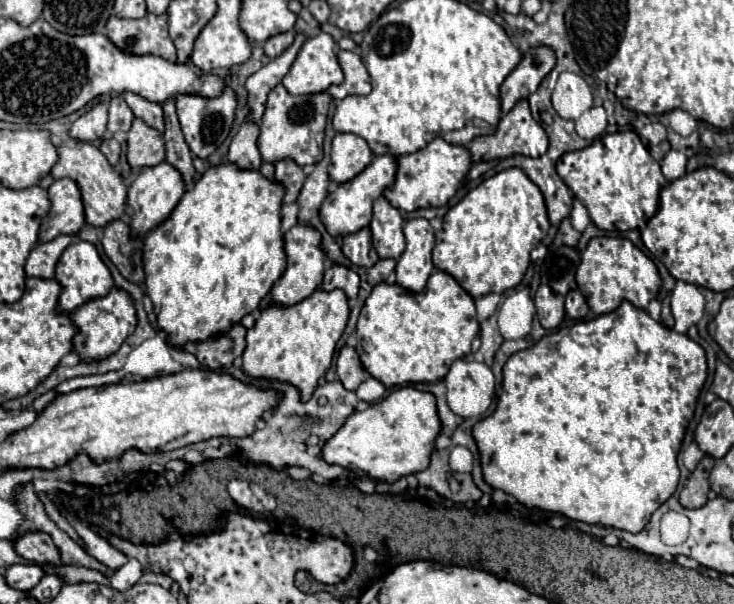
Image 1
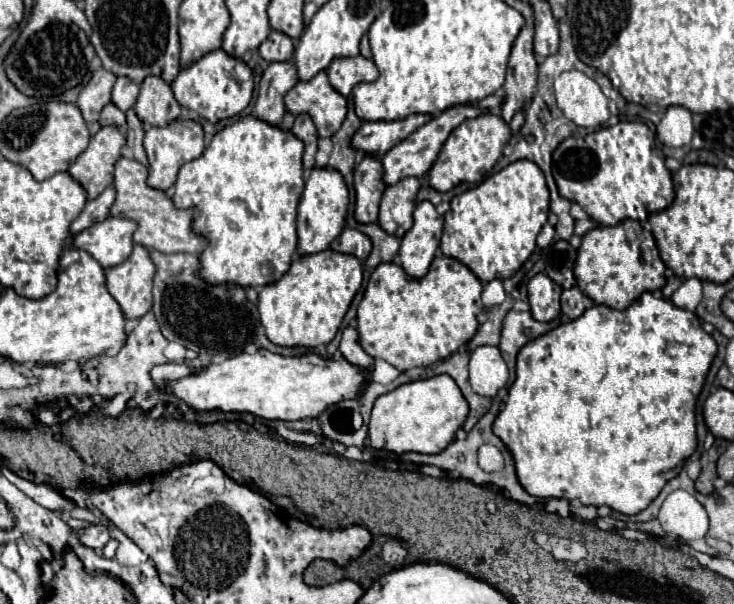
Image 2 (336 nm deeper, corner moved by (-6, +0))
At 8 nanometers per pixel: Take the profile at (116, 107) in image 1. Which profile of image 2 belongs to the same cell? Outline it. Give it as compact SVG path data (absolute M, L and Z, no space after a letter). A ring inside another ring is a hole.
M120 77L112 89L112 103L120 109L120 111L128 111L134 107L136 99L138 99L138 91L140 87L132 81L128 81L126 77Z

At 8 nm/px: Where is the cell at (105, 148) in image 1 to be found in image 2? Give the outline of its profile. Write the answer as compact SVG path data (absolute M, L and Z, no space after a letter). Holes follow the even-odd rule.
M108 103L104 109L102 109L102 113L100 113L100 125L102 127L118 127L118 129L122 129L124 125L126 125L126 115L124 115L124 111L120 111L120 109L116 109L116 105L112 105L112 103Z

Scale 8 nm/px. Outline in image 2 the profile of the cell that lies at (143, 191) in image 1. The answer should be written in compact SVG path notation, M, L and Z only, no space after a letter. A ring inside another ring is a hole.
M176 121L168 127L150 127L144 137L144 149L148 155L150 163L150 175L148 175L148 185L160 191L166 191L176 183L176 175L180 167L188 161L194 161L202 155L204 151L204 131L202 125L196 121Z

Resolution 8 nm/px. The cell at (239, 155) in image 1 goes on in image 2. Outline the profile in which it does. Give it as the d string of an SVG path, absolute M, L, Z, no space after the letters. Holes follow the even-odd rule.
M290 61L270 63L260 81L260 93L254 105L254 117L266 121L272 127L282 125L284 95L298 83L296 67Z

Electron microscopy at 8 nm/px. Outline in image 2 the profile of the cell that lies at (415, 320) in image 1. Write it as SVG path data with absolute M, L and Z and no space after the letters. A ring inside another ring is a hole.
M436 257L422 279L408 277L396 263L378 265L358 307L360 345L370 357L384 359L398 371L434 365L478 331L478 315L484 311L480 295L480 279L452 257Z

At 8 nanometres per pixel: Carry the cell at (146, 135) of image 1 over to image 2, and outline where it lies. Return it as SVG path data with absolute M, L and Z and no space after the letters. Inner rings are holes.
M160 77L144 79L134 111L146 127L166 127L182 115L180 105L176 105L176 99L172 97L170 85L164 85Z

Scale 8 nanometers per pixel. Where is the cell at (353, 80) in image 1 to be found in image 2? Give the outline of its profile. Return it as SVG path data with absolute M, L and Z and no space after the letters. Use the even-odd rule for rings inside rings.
M362 55L356 57L346 57L346 59L336 59L330 63L330 67L326 69L332 87L348 97L354 89L354 85L362 83L362 81L376 81L378 79L378 69L374 65L372 59L366 59Z

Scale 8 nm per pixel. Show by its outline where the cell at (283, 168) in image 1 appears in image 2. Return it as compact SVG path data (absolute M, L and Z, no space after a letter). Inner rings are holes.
M296 117L292 133L304 143L304 169L312 171L314 169L314 155L316 155L316 143L318 143L318 133L310 117Z

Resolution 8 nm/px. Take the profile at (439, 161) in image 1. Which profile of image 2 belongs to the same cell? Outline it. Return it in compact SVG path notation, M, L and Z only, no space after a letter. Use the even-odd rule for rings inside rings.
M486 113L484 117L468 119L460 127L456 127L446 143L442 145L436 163L426 173L426 179L432 189L446 193L452 191L460 183L480 183L490 173L490 169L496 165L498 157L502 155L502 149L506 147L510 139L510 127L502 121L502 117L494 113Z

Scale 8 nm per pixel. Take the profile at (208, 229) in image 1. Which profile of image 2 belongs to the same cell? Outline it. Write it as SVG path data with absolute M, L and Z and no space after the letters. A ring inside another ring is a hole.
M250 115L224 127L218 135L214 135L202 157L182 165L172 201L178 209L194 207L192 231L208 241L206 249L200 253L200 269L196 271L204 283L234 285L242 289L264 287L276 283L290 269L298 243L296 209L304 191L302 151L302 141L292 133Z

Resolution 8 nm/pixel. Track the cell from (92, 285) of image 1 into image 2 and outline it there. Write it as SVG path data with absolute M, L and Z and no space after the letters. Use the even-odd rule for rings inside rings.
M106 217L90 229L78 233L72 241L74 249L82 249L92 255L104 269L124 263L132 253L132 233L136 223L130 219Z

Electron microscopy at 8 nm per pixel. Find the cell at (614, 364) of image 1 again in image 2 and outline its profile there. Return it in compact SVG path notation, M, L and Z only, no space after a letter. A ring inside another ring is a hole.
M642 293L640 299L636 299L624 311L616 311L608 305L594 305L586 309L584 315L580 315L578 319L562 323L560 327L548 331L544 337L538 337L536 341L524 345L516 361L516 381L508 391L508 401L504 409L498 413L492 425L494 435L500 437L500 441L512 453L518 483L524 487L528 495L534 497L566 497L568 501L580 501L582 505L594 505L594 507L608 505L610 509L622 515L636 515L644 511L658 497L666 481L670 481L682 471L684 461L696 449L696 415L694 415L696 399L702 391L704 379L708 375L716 351L718 351L716 341L706 331L702 331L700 319L692 311L674 307L670 301L654 297L650 293Z

